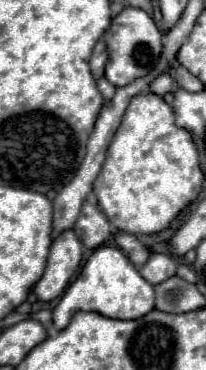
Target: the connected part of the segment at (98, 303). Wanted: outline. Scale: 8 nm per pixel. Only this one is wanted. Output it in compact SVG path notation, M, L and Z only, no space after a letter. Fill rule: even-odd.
M101 246L93 252L93 256L83 266L81 274L75 278L75 282L71 282L71 286L61 296L59 304L53 310L53 326L57 330L63 330L69 324L71 314L79 310L99 312L107 318L133 320L133 318L145 316L153 308L155 308L153 286L139 274L133 262L119 248Z

